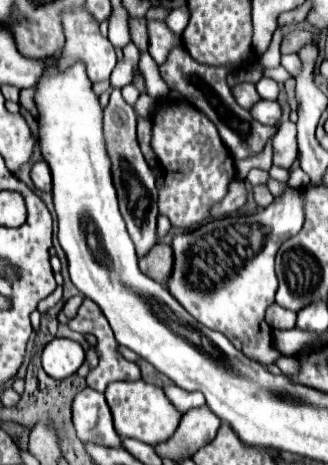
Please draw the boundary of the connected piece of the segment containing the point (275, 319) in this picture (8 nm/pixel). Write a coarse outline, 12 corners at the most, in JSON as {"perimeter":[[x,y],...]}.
{"perimeter":[[278,304],[266,310],[272,328],[294,328],[296,314]]}

